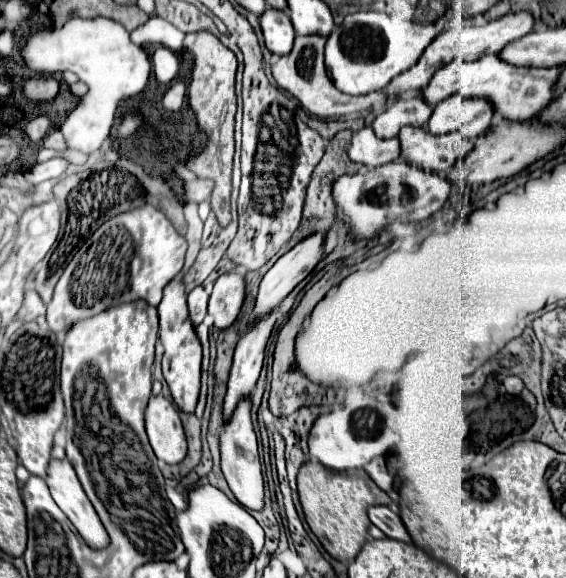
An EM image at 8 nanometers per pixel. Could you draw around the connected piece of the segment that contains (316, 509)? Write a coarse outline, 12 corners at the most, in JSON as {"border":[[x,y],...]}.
{"border":[[300,466],[304,518],[324,550],[350,562],[372,504],[390,504],[364,470]]}

